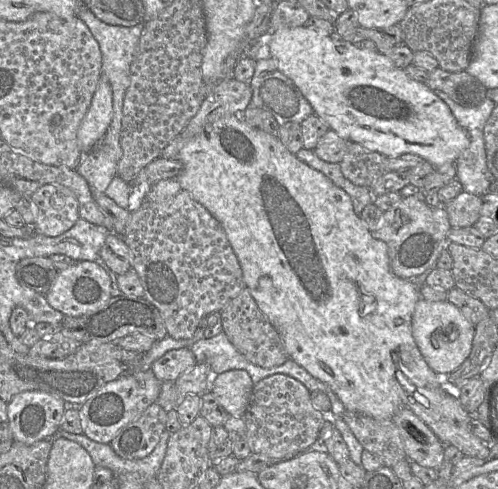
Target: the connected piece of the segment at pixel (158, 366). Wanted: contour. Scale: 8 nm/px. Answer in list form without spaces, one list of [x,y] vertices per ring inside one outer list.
[[[181,348],[168,351],[152,363],[154,375],[161,381],[176,381],[183,373],[190,370],[197,363],[191,349]]]

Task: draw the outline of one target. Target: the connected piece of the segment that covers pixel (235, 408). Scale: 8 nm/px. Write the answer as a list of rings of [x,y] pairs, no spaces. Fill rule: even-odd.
[[[237,369],[219,374],[209,392],[230,416],[241,418],[248,408],[253,387],[249,374]]]

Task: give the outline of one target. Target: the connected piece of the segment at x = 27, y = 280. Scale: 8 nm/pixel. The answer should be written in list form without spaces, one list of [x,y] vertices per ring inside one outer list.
[[[49,257],[24,258],[16,265],[16,277],[19,284],[45,295],[57,276]]]

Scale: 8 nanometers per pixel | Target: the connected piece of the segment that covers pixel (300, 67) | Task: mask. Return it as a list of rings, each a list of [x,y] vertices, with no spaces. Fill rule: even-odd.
[[[306,26],[283,27],[270,34],[268,43],[270,57],[277,62],[278,69],[290,78],[300,89],[304,97],[311,104],[314,114],[321,118],[339,137],[357,143],[367,150],[378,152],[387,158],[397,157],[402,154],[416,154],[424,161],[430,163],[435,169],[455,163],[459,155],[468,148],[470,144],[469,135],[455,119],[448,105],[438,98],[427,84],[412,79],[404,69],[397,67],[391,59],[384,54],[367,49],[361,49],[355,45],[340,39],[335,33],[332,35],[321,33]]]

